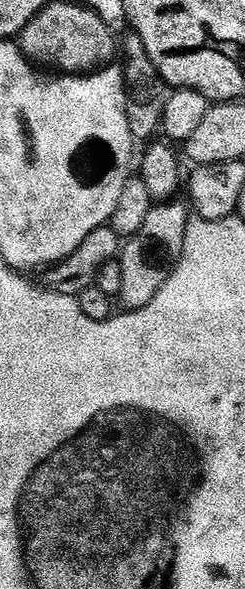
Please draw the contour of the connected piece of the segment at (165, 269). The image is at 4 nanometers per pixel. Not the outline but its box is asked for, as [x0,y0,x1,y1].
[119,198,191,310]

